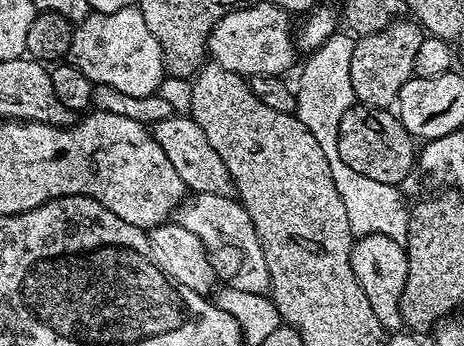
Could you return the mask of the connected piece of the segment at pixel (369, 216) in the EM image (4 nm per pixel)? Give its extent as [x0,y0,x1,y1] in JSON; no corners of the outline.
[302,33,409,233]

